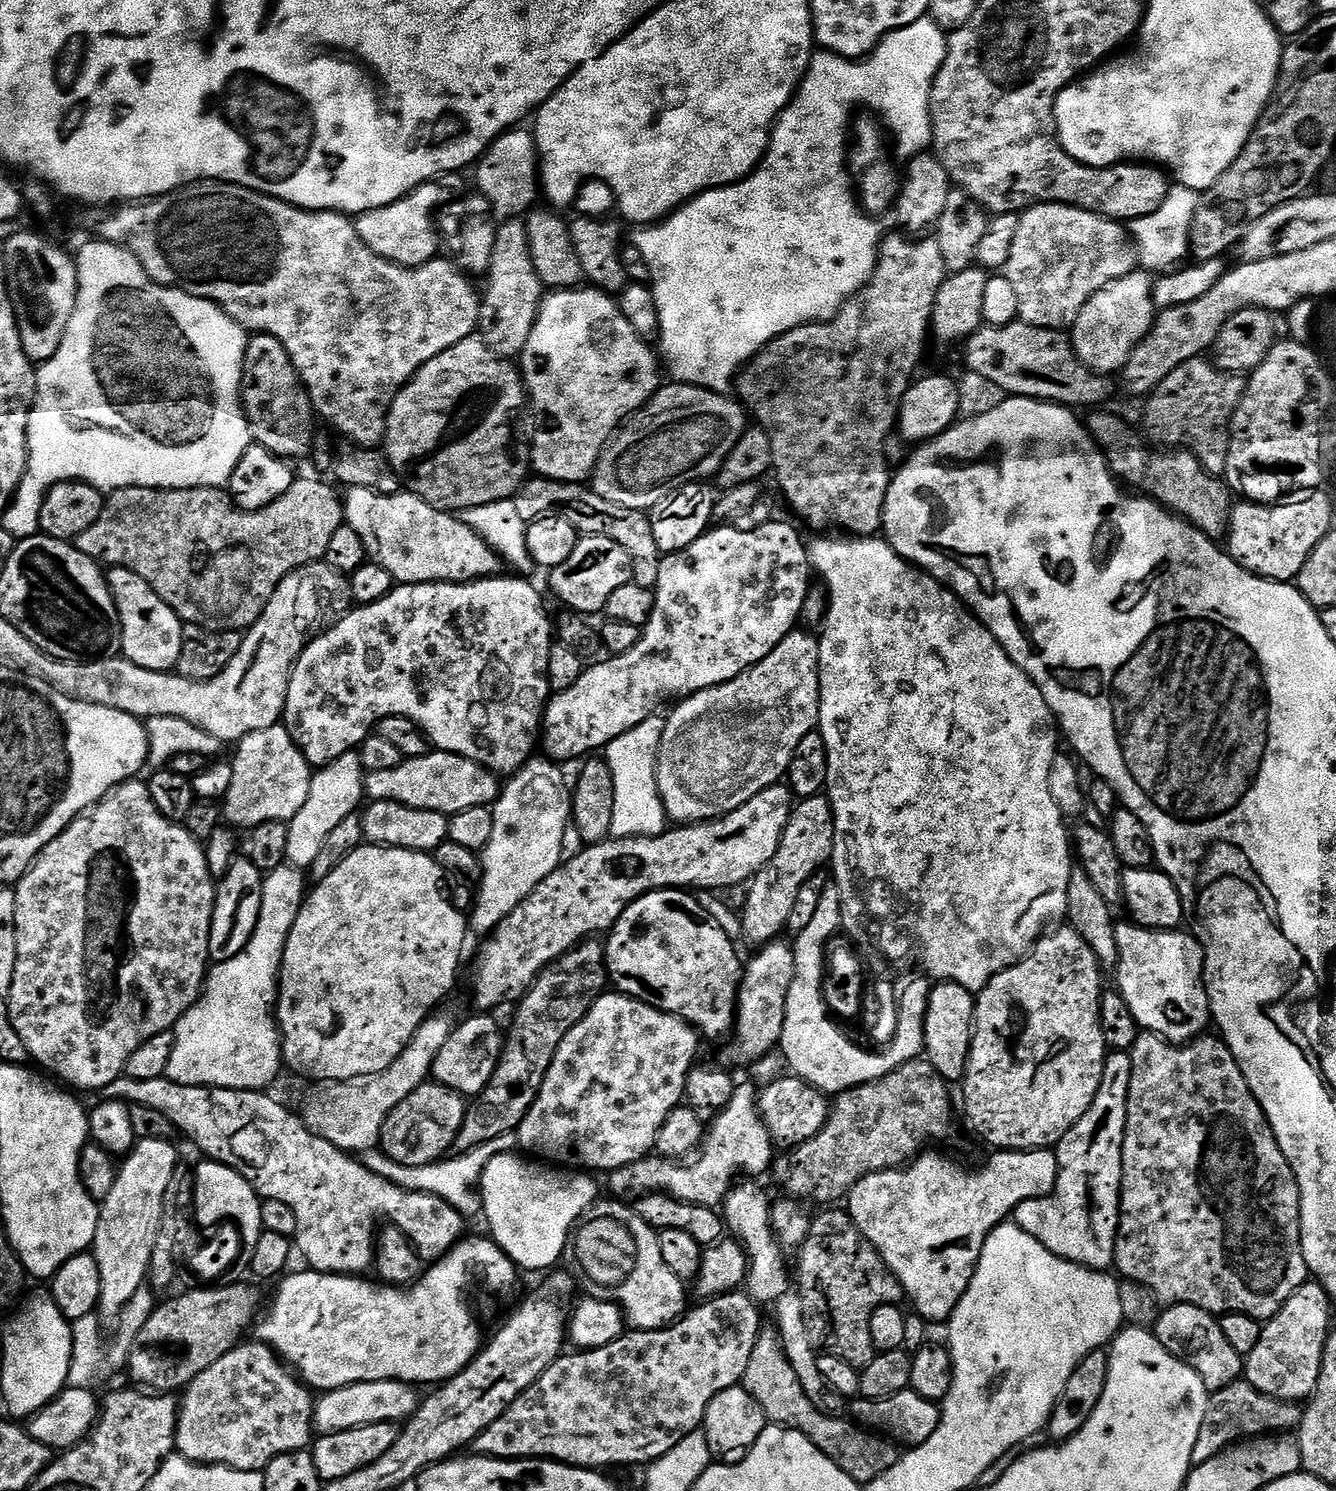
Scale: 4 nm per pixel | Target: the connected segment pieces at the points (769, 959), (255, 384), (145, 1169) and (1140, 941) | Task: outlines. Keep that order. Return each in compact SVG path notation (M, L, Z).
M777 938L771 944L763 945L757 951L760 953L749 964L747 961L743 965L740 990L736 993L734 1035L720 1052L721 1065L756 1064L763 1056L777 1051L782 1038L782 1026L786 1022L786 998L790 982L794 982L793 945L783 944L782 941Z
M256 334L249 339L244 359L242 403L255 443L289 462L313 455L312 431L318 420L298 370L278 338Z
M137 1139L135 1148L119 1165L114 1190L110 1190L108 1197L100 1204L94 1255L102 1274L102 1294L98 1312L105 1321L107 1321L106 1319L115 1321L126 1306L126 1302L130 1302L130 1298L134 1298L136 1291L145 1287L146 1281L149 1279L148 1265L152 1262L154 1246L158 1242L158 1230L162 1226L166 1186L170 1186L170 1178L178 1166L176 1148L172 1143L171 1139Z
M1120 922L1116 926L1118 958L1114 969L1115 987L1126 1006L1130 1006L1130 1014L1134 1014L1141 1029L1161 1036L1172 1044L1187 1044L1195 1040L1210 1024L1208 992L1204 988L1204 950L1201 941L1191 931L1184 931L1140 928L1131 922Z

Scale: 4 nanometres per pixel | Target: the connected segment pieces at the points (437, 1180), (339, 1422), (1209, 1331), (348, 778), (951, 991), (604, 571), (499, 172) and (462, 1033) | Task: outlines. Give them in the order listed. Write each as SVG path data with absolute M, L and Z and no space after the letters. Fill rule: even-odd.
M515 1135L494 1138L494 1142L486 1142L469 1152L453 1155L453 1160L441 1158L436 1163L426 1166L402 1166L390 1159L379 1147L375 1147L363 1153L362 1163L371 1172L378 1174L378 1178L384 1178L386 1182L390 1182L402 1190L434 1194L438 1198L450 1202L450 1206L454 1206L454 1210L458 1210L461 1216L471 1218L471 1216L479 1217L482 1212L482 1197L478 1185L487 1173L489 1162L495 1160L497 1156L511 1153L517 1144L518 1140Z
M397 1380L358 1382L347 1384L333 1392L325 1392L316 1401L315 1431L323 1434L354 1430L358 1426L370 1426L378 1422L390 1424L407 1421L409 1416L416 1413L418 1407L416 1392L417 1389L413 1385L403 1384Z
M1169 1304L1159 1313L1154 1334L1171 1356L1196 1371L1209 1393L1222 1390L1241 1379L1245 1357L1240 1356L1234 1346L1230 1346L1226 1334L1222 1334L1219 1319L1213 1313L1189 1304Z
M356 750L342 754L333 764L323 765L313 775L306 806L302 806L302 810L298 810L296 817L288 824L287 863L301 870L310 868L338 824L361 807L360 799L363 801L366 796L365 779L366 773L360 761L360 753Z
M940 982L928 996L928 1009L924 1019L924 1052L928 1063L949 1082L963 1081L968 1068L968 1055L972 1045L972 1019L976 1001L973 993L951 982Z
M581 535L574 546L574 552L562 566L551 569L547 573L548 584L552 592L565 604L565 609L576 614L584 612L603 613L614 590L626 586L632 580L632 559L618 542L605 536Z
M511 129L501 135L481 157L475 169L479 193L487 198L494 217L502 222L525 215L540 194L539 152L535 135L529 129L522 129Z
M475 1014L469 1020L455 1025L446 1038L446 1046L438 1050L438 1058L434 1058L431 1079L437 1084L446 1086L451 1092L457 1092L465 1098L474 1098L490 1082L494 1070L498 1066L501 1054L504 1053L505 1029L492 1014Z

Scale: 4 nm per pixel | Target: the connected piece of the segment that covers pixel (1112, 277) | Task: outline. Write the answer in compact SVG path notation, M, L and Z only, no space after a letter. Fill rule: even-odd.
M1035 204L1019 213L1018 231L1002 275L1018 294L1019 323L1035 328L1071 329L1082 306L1098 290L1137 271L1138 257L1129 229L1121 221L1075 208L1073 204Z

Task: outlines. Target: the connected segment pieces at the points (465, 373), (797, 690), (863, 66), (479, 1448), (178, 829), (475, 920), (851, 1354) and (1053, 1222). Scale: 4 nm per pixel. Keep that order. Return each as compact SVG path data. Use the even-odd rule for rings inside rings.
M473 334L462 338L462 342L450 346L450 350L438 354L438 358L430 358L430 362L423 364L414 373L411 380L405 384L404 389L396 395L388 411L388 429L384 435L382 448L387 455L390 466L394 466L394 470L400 475L401 485L407 491L413 492L415 496L421 496L428 504L442 508L445 512L460 514L464 509L486 506L487 503L499 500L511 500L530 476L529 461L524 459L516 464L515 458L512 457L512 423L519 418L523 408L526 408L526 389L519 367L511 359L501 358L496 353L491 352L484 339L478 334Z
M793 630L789 636L784 636L782 642L773 652L766 654L766 658L762 658L762 662L758 662L754 667L747 668L742 674L738 674L738 678L683 697L677 703L680 705L672 713L667 713L662 742L658 746L656 755L656 781L658 782L658 794L662 798L664 815L669 821L683 826L685 824L703 824L706 820L719 820L721 816L738 810L738 806L746 806L746 802L750 802L750 798L762 794L762 790L781 783L787 777L791 758L794 757L799 742L807 735L815 733L820 723L820 642L815 635L812 637L810 633L800 631Z
M931 18L914 22L902 30L894 30L886 39L881 40L879 46L869 55L859 60L848 60L845 56L835 56L832 52L817 51L812 61L808 63L808 73L800 81L796 95L781 112L779 120L773 127L772 138L768 141L768 150L764 153L764 159L761 160L759 168L738 184L728 184L724 188L711 188L709 192L701 192L660 223L641 227L637 231L640 233L634 239L634 245L649 264L649 272L652 275L650 287L658 306L660 319L658 348L660 344L659 351L662 353L667 375L669 372L672 375L669 377L675 383L693 384L711 392L731 393L740 369L749 360L754 359L774 338L803 324L819 324L833 320L836 313L840 311L840 307L868 283L868 279L876 269L876 258L880 255L882 231L880 232L880 224L876 221L879 219L864 211L854 191L854 181L850 175L850 125L854 120L852 111L855 108L864 107L864 110L879 117L883 127L890 133L891 143L892 140L896 143L894 156L897 161L907 162L913 156L929 151L932 148L932 83L936 80L938 70L947 53L948 36Z
M743 1291L725 1292L722 1296L705 1299L701 1304L704 1305L697 1312L695 1310L689 1311L687 1315L677 1320L675 1324L669 1324L667 1328L655 1328L649 1332L628 1330L625 1331L623 1336L601 1348L576 1350L573 1351L573 1356L561 1354L544 1371L542 1378L538 1378L538 1382L534 1382L534 1386L525 1390L508 1407L506 1414L502 1414L502 1418L498 1418L498 1422L494 1422L485 1432L480 1433L479 1440L475 1441L474 1444L475 1451L482 1456L494 1456L497 1460L543 1458L562 1464L571 1464L577 1468L593 1470L608 1470L611 1464L641 1464L641 1466L647 1466L652 1461L662 1458L662 1454L666 1454L666 1450L674 1450L674 1446L678 1446L678 1442L682 1442L682 1438L686 1438L703 1425L706 1410L719 1392L737 1387L743 1381L746 1365L750 1362L750 1354L754 1354L754 1342L758 1342L758 1334L762 1327L762 1321L760 1321L761 1309L756 1301Z
M133 778L113 788L104 799L70 822L65 832L58 834L54 842L38 853L27 874L15 885L14 926L18 938L18 962L14 962L14 982L6 997L10 1022L14 1022L14 1030L18 1030L18 1038L26 1042L29 1057L33 1061L37 1060L45 1073L53 1072L48 1074L69 1089L85 1088L92 1092L95 1088L97 1091L110 1086L110 1082L124 1075L130 1054L134 1054L134 1050L138 1050L144 1040L154 1038L154 1034L175 1029L176 1023L184 1017L184 1011L200 999L210 971L210 926L214 918L217 885L206 862L204 849L205 845L195 840L183 823L166 818L158 806L154 806L154 798L150 798L147 783L143 779Z
M547 758L527 760L491 805L494 834L482 853L484 873L470 909L471 931L480 938L492 933L562 863L564 831L573 819L573 789L560 768Z
M832 1206L821 1211L824 1212L821 1216L812 1216L812 1228L798 1249L798 1292L804 1301L804 1319L808 1321L808 1330L812 1333L812 1347L862 1369L869 1365L877 1354L870 1335L870 1314L874 1314L874 1310L878 1310L878 1306L883 1304L900 1304L905 1299L904 1287L876 1252L876 1247L858 1230L851 1215L847 1211L839 1212L838 1209L839 1207Z
M1113 1051L1108 1059L1104 1061L1104 1073L1102 1074L1102 1082L1098 1086L1098 1094L1094 1098L1094 1102L1090 1106L1090 1110L1086 1110L1086 1114L1082 1114L1082 1118L1078 1118L1078 1122L1071 1128L1068 1133L1060 1139L1060 1143L1056 1145L1054 1151L1056 1161L1060 1164L1060 1173L1056 1179L1056 1189L1051 1196L1041 1196L1034 1200L1027 1200L1017 1206L1014 1213L1014 1222L1022 1230L1026 1230L1026 1234L1030 1234L1034 1238L1038 1238L1038 1242L1042 1242L1042 1246L1046 1246L1046 1250L1050 1250L1056 1256L1061 1256L1064 1260L1069 1260L1075 1264L1082 1265L1083 1268L1093 1268L1096 1272L1103 1272L1113 1267L1116 1258L1116 1235L1120 1229L1120 1183L1122 1182L1122 1146L1124 1145L1124 1131L1126 1130L1126 1118L1128 1117L1128 1091L1130 1090L1130 1074L1132 1073L1132 1058L1128 1052Z

